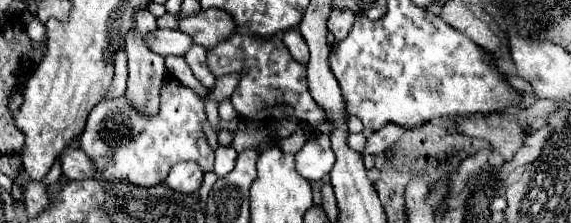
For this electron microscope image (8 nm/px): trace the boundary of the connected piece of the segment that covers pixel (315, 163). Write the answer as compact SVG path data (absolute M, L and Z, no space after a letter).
M313 133L307 139L307 143L301 147L301 151L295 153L295 163L297 163L297 171L305 179L309 181L323 179L333 169L333 163L335 163L329 135Z

